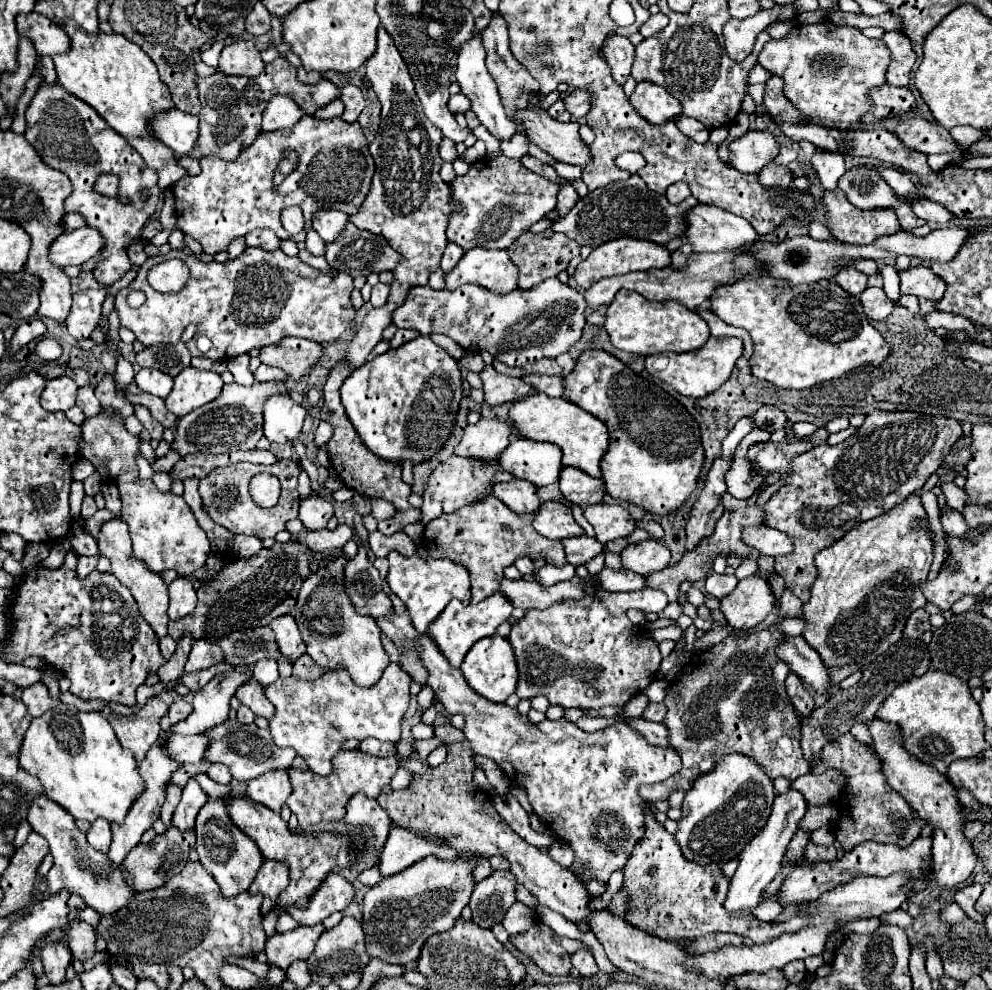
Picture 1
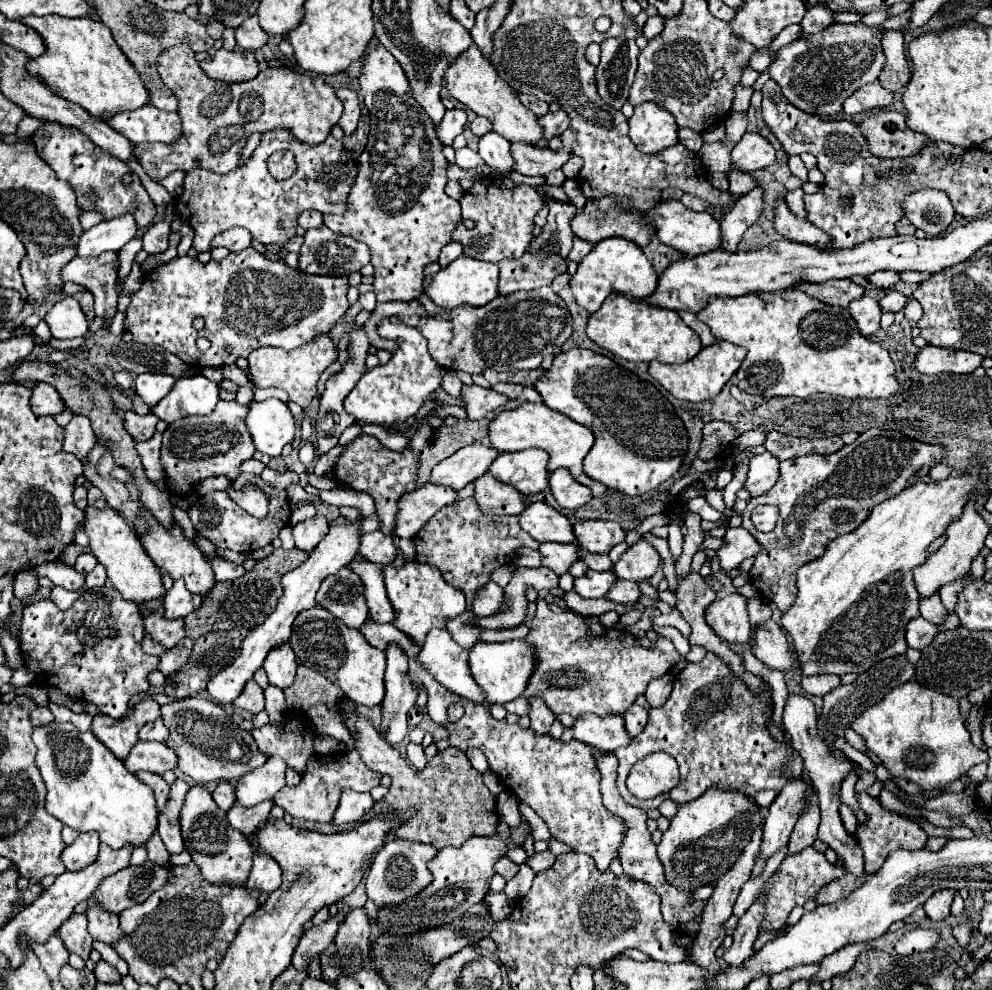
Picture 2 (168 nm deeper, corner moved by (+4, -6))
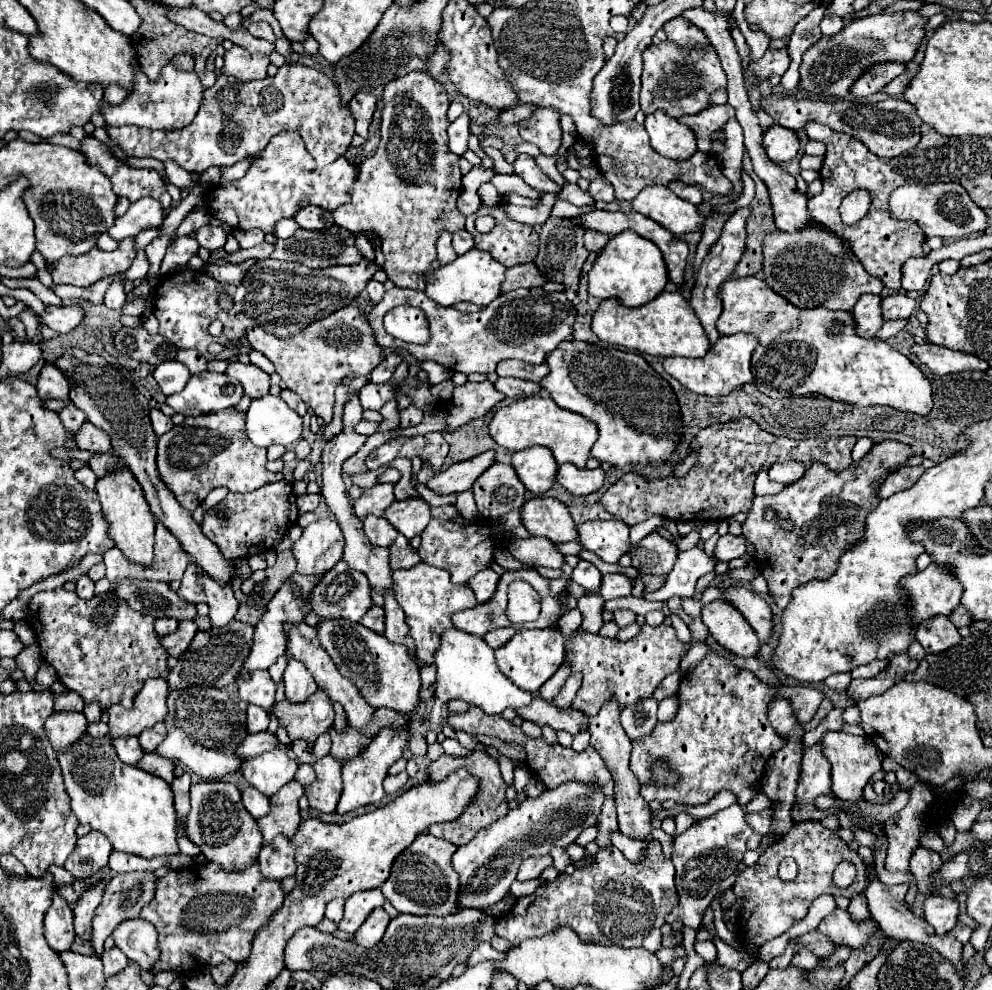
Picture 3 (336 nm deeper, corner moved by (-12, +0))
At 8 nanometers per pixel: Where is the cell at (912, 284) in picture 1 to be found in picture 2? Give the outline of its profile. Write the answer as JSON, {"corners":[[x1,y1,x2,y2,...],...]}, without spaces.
{"corners":[[888,290,882,298,880,298,880,308,884,310,884,312,900,312,904,306,906,306,906,296,902,294,902,292,898,292,898,290]]}

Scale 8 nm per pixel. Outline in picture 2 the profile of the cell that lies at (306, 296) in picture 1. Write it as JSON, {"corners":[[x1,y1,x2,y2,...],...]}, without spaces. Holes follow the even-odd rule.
{"corners":[[254,248,230,252,222,260,210,260,202,264,190,256,174,258,152,272,144,274,140,290,132,296,130,308,126,310,126,324,124,328,132,332,134,342,142,344,158,344,196,368,208,366,226,366,234,364,238,358,248,358,254,348,260,346,280,346,284,350,298,348,320,332,330,332,338,318,344,316,348,310,348,276,312,276,290,268,286,262,270,262],[194,318,204,320,204,328,198,332,192,326],[204,336,210,340,210,348,200,352,196,340]]}

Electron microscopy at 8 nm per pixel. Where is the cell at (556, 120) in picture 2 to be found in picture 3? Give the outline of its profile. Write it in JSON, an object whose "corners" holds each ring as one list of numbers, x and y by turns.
{"corners":[[540,108,534,112,532,118,522,120,518,124,520,128,520,136,526,142,536,144,542,154,552,156,558,152,560,144,562,144,562,126,560,126,560,112,556,112,554,108]]}

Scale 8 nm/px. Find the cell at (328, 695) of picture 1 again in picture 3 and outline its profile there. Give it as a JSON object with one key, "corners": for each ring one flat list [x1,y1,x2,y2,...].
{"corners":[[264,730,264,732,256,732,256,734,248,734,248,738,240,744,240,748,236,750,240,756,244,758,252,758,252,756,258,756,258,754,264,754,264,752,270,752,270,750,276,750,280,748,280,742,278,738]]}

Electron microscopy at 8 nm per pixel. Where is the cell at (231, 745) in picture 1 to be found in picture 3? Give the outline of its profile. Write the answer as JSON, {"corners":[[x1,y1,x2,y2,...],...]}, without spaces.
{"corners":[[202,686,174,690,168,694,168,716,164,718,168,736,156,752,164,758,176,758,182,766,206,780,220,780,238,772,244,764,244,758,236,754,236,748,248,736,244,720,246,712,230,698,226,690]]}

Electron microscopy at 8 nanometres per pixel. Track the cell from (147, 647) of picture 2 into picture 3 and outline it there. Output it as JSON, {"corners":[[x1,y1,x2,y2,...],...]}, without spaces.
{"corners":[[160,618,160,620,156,620,156,624,154,624,154,630,156,630,158,636,168,636,168,634,172,634,176,628,178,628,178,622,172,620,172,618]]}

